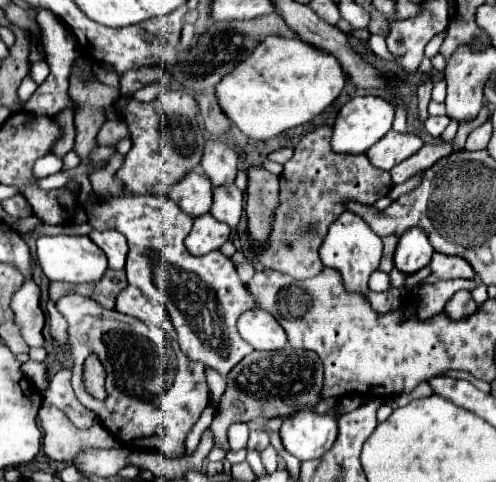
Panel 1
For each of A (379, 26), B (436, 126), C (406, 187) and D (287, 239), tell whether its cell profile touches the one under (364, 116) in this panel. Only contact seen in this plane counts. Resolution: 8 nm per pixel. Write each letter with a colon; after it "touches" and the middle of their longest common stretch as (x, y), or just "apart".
A: apart
B: apart
C: apart
D: touches (341, 152)

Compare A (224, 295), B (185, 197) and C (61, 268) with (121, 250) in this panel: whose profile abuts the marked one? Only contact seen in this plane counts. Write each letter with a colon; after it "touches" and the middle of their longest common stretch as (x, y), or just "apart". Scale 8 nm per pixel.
A: touches (125, 239)
B: apart
C: touches (101, 249)

